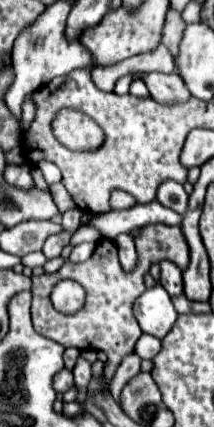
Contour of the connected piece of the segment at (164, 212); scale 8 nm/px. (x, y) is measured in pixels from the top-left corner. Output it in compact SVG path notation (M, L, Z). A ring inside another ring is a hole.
M158 200L150 204L136 204L128 210L110 210L104 214L92 216L86 226L96 228L106 238L116 238L122 232L132 232L136 228L142 228L146 224L180 224L182 216L178 216L174 210L162 206Z

